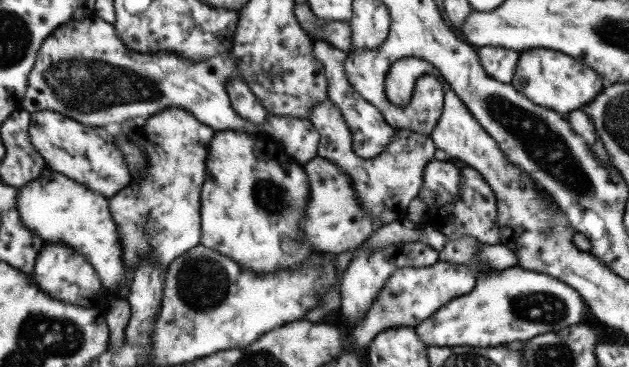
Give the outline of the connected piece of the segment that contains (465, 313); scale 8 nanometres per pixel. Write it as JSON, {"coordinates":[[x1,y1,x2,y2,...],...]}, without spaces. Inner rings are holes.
{"coordinates":[[515,266,477,276,474,287,466,295,447,301,431,317,416,325,413,332,423,346,506,346,580,324,585,312,585,303,569,285,552,276]]}

